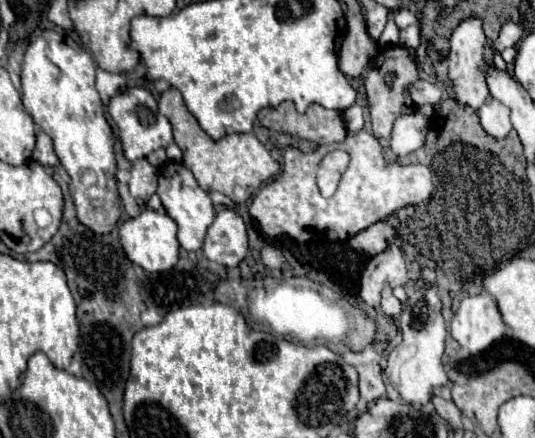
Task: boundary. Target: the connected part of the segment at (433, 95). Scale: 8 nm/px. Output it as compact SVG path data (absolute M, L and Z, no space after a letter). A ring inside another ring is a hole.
M418 80L416 86L412 86L410 96L412 96L416 106L424 106L424 104L436 106L442 100L442 90L428 80Z

